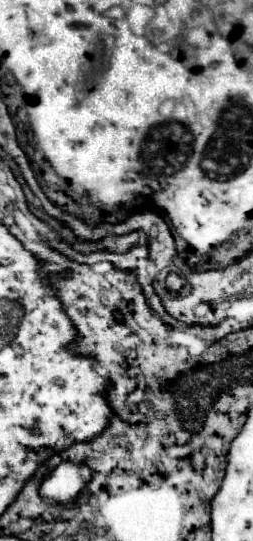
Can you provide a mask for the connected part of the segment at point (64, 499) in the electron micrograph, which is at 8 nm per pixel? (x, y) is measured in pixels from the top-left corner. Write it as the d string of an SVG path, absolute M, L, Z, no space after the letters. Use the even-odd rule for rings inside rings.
M61 463L57 465L41 483L39 495L43 499L51 499L59 505L71 505L79 497L79 493L89 485L93 473L83 463Z

